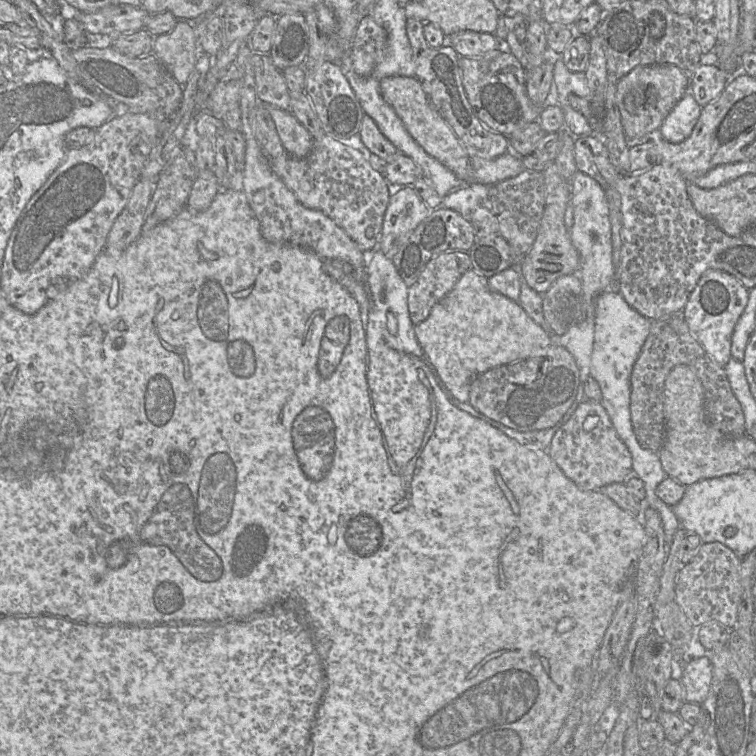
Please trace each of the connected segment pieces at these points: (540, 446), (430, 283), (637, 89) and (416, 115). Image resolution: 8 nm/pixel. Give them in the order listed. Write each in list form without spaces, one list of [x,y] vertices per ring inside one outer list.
[[[456,400],[458,403],[460,403],[461,408],[468,412],[469,414],[471,414],[472,416],[481,419],[482,421],[486,422],[487,424],[489,424],[490,426],[499,429],[500,431],[502,431],[504,434],[506,434],[508,437],[516,440],[517,442],[519,442],[521,445],[526,446],[527,448],[533,449],[533,450],[547,450],[551,440],[554,436],[554,434],[556,433],[556,431],[563,425],[563,419],[565,418],[565,416],[567,415],[568,411],[564,414],[564,416],[562,417],[562,419],[553,427],[551,428],[547,428],[547,429],[543,429],[543,430],[531,430],[531,431],[518,431],[515,429],[512,429],[508,426],[505,426],[504,424],[495,421],[489,417],[487,417],[486,415],[480,413],[478,410],[476,410],[470,403],[468,402],[460,402],[458,400]]]
[[[469,251],[443,252],[431,259],[417,281],[408,287],[408,310],[414,325],[424,321],[433,306],[471,269]]]
[[[673,64],[637,66],[617,82],[616,104],[628,140],[659,133],[674,106],[690,91],[690,79]]]
[[[390,76],[380,80],[380,93],[395,111],[411,137],[425,152],[441,162],[463,182],[472,179],[471,158],[449,126],[431,104],[416,77]]]

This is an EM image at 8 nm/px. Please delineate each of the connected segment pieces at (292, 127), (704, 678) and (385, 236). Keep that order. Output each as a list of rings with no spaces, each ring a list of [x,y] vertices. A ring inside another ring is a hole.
[[[266,105],[288,155],[295,158],[306,157],[313,146],[313,138],[308,130],[295,118],[292,112]]]
[[[706,656],[686,664],[681,677],[686,702],[702,704],[706,700],[711,687],[712,669],[712,663]]]
[[[412,186],[391,189],[377,249],[392,260],[400,245],[430,211]]]

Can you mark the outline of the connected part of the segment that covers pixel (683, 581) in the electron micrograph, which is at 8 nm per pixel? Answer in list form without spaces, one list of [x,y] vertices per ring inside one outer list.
[[[720,542],[702,543],[695,557],[679,571],[675,601],[693,626],[717,621],[732,629],[738,621],[738,607],[743,593],[740,558]]]

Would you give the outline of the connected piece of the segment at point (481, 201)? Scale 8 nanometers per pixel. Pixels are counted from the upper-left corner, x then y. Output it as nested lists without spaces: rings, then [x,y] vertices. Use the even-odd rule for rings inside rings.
[[[473,182],[465,187],[454,188],[442,198],[441,207],[469,217],[477,207],[488,204],[488,194],[489,186]]]

